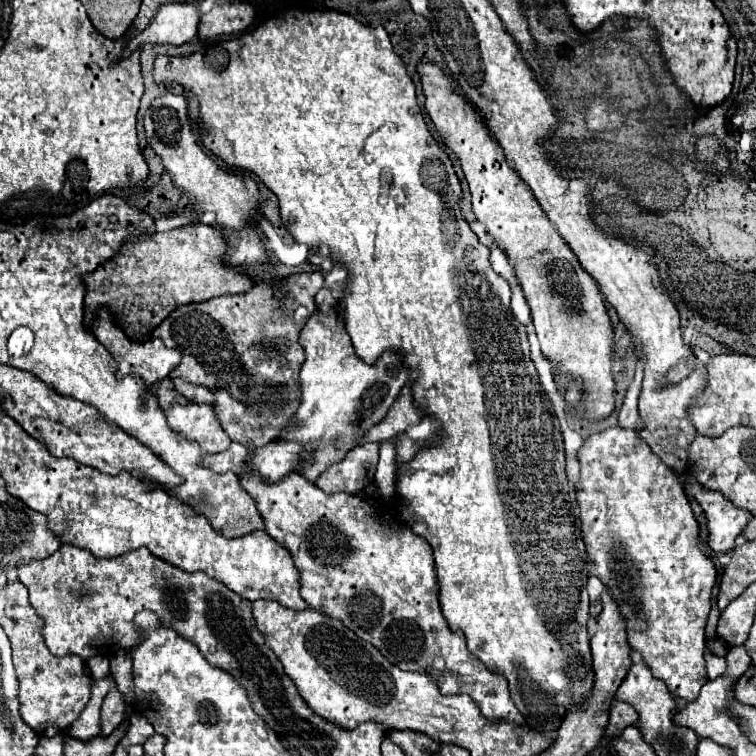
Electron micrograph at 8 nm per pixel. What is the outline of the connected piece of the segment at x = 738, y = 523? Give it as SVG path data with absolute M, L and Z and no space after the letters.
M687 476L685 492L693 494L701 510L705 512L709 548L717 554L725 554L733 550L735 538L741 534L741 530L749 522L749 512L731 506L731 502L723 494L701 488L691 476Z

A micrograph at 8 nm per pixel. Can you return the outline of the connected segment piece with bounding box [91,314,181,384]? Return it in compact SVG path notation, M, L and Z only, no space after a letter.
M99 314L99 322L95 322L95 326L91 326L95 338L113 354L115 362L119 364L117 376L123 378L127 374L135 374L139 378L145 380L145 384L155 384L163 378L169 376L169 372L173 368L177 368L181 354L179 350L171 350L167 348L159 338L149 338L147 342L131 342L131 338L127 338L127 334L123 334L123 330L119 330L119 326L115 326L115 322L111 322L111 314Z

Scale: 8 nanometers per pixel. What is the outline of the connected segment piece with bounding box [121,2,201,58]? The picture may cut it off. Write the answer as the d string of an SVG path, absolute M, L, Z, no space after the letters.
M169 2L163 4L151 24L141 30L129 44L121 58L127 58L133 50L149 44L175 44L181 46L197 36L199 28L199 2Z

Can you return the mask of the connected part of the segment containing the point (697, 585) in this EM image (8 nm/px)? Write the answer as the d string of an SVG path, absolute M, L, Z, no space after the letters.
M617 426L617 428L607 428L603 432L591 434L583 442L583 446L577 450L575 458L579 462L579 480L575 484L575 492L577 492L577 506L579 506L583 540L585 540L585 546L587 546L589 560L593 562L591 574L595 574L603 582L603 586L613 594L613 598L617 600L619 612L623 614L623 618L627 622L629 646L643 656L643 660L649 666L649 670L653 672L653 676L663 680L671 694L693 702L697 698L701 686L707 682L707 668L705 668L705 658L703 658L703 652L705 652L705 622L707 622L707 616L709 616L709 610L711 610L709 598L711 598L711 588L715 584L715 566L697 548L697 520L695 520L693 510L691 510L691 506L687 502L687 496L685 496L681 484L677 482L673 470L669 466L665 466L657 454L651 452L647 442L643 442L637 436L635 430L625 430L625 428Z

